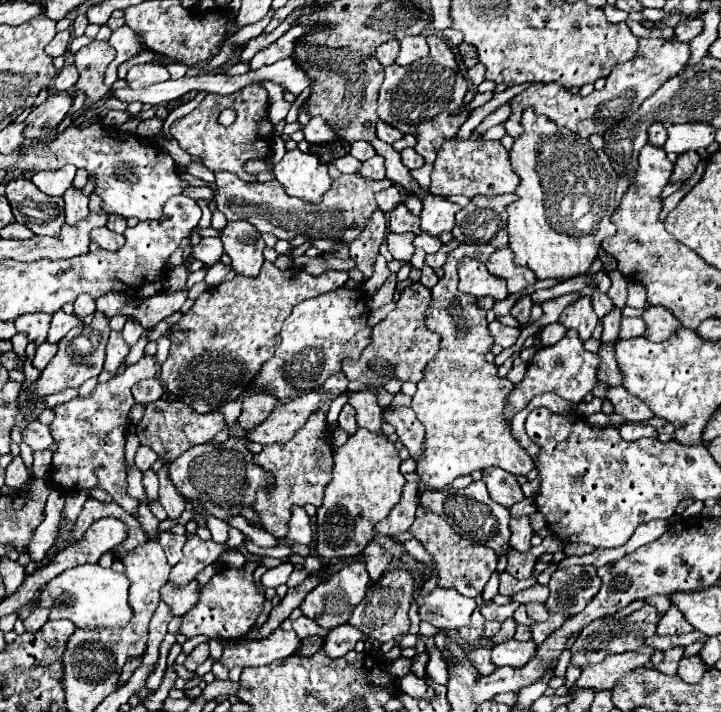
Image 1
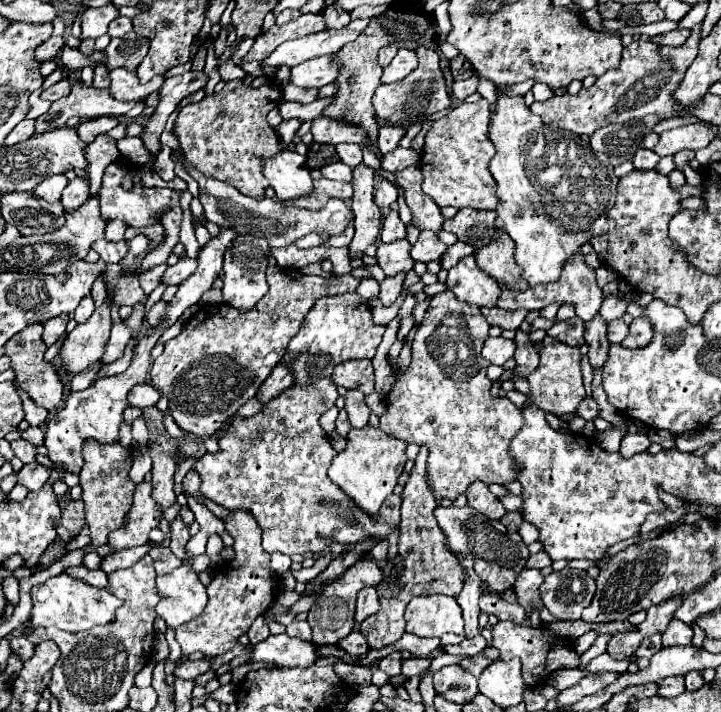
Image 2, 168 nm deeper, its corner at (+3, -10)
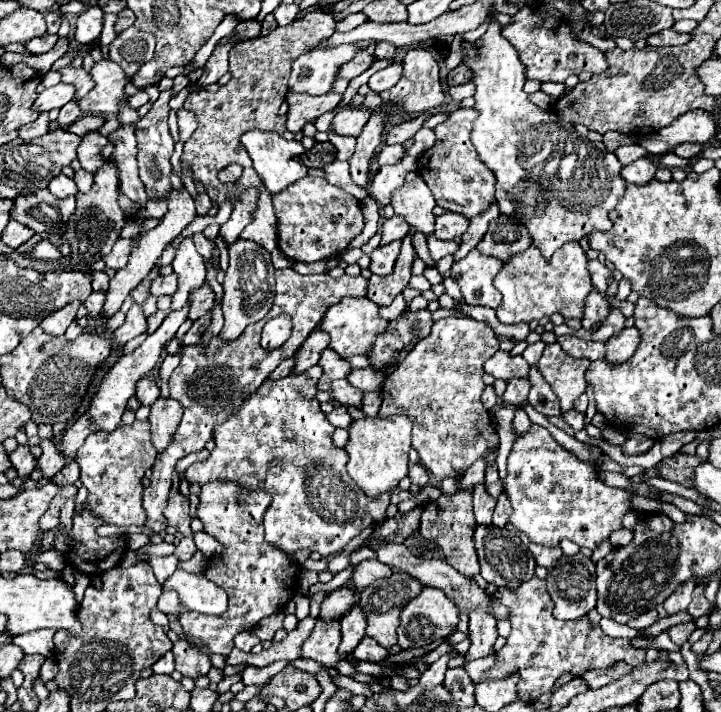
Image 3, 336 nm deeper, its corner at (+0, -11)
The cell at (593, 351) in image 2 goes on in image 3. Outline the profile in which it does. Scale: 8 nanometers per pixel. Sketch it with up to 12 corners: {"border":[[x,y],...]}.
{"border":[[600,292],[586,298],[582,328],[594,332],[608,316],[608,300]]}

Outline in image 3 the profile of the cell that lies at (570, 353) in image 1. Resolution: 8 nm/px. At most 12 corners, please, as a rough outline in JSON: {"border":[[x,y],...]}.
{"border":[[558,342],[544,348],[536,366],[572,410],[588,386],[590,360],[572,358]]}

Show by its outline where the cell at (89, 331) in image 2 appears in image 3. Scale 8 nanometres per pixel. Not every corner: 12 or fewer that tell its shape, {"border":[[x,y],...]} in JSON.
{"border":[[186,190],[170,192],[156,228],[132,238],[126,268],[110,280],[104,320],[120,310],[194,218]]}

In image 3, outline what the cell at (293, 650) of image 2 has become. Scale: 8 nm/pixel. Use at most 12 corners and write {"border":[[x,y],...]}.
{"border":[[340,622],[312,630],[300,648],[300,658],[336,666]]}

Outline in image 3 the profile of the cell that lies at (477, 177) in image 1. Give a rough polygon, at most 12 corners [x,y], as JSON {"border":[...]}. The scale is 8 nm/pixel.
{"border":[[476,108],[434,128],[418,170],[436,204],[468,218],[494,200],[470,140]]}

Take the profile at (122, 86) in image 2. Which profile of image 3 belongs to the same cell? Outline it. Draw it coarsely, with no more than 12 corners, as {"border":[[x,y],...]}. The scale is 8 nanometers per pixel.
{"border":[[100,60],[90,70],[94,90],[84,114],[118,114],[126,102],[124,70]]}

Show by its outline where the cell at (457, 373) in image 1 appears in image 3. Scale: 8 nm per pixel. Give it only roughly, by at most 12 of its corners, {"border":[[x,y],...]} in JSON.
{"border":[[440,318],[382,386],[380,416],[414,420],[412,448],[444,482],[498,432],[480,396],[500,340]]}

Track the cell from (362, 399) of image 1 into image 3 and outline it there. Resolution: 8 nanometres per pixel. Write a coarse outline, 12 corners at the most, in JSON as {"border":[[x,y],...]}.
{"border":[[334,380],[332,396],[344,406],[362,408],[362,392],[348,380]]}

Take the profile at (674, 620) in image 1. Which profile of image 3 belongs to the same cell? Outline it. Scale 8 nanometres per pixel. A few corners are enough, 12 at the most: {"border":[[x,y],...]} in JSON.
{"border":[[678,624],[670,628],[670,640],[678,646],[690,642],[696,626]]}

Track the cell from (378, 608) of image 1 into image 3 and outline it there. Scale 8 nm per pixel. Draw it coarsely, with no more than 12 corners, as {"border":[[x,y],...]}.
{"border":[[396,572],[364,588],[366,636],[390,650],[408,600],[424,586]]}

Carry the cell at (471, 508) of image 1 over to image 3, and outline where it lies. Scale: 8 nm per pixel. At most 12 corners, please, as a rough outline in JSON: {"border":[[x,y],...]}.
{"border":[[478,524],[480,574],[498,588],[534,576],[534,556],[506,528]]}

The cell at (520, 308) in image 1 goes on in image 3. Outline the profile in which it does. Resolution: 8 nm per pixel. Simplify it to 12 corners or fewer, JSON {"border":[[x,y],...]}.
{"border":[[530,378],[508,380],[504,404],[522,406],[528,400]]}

